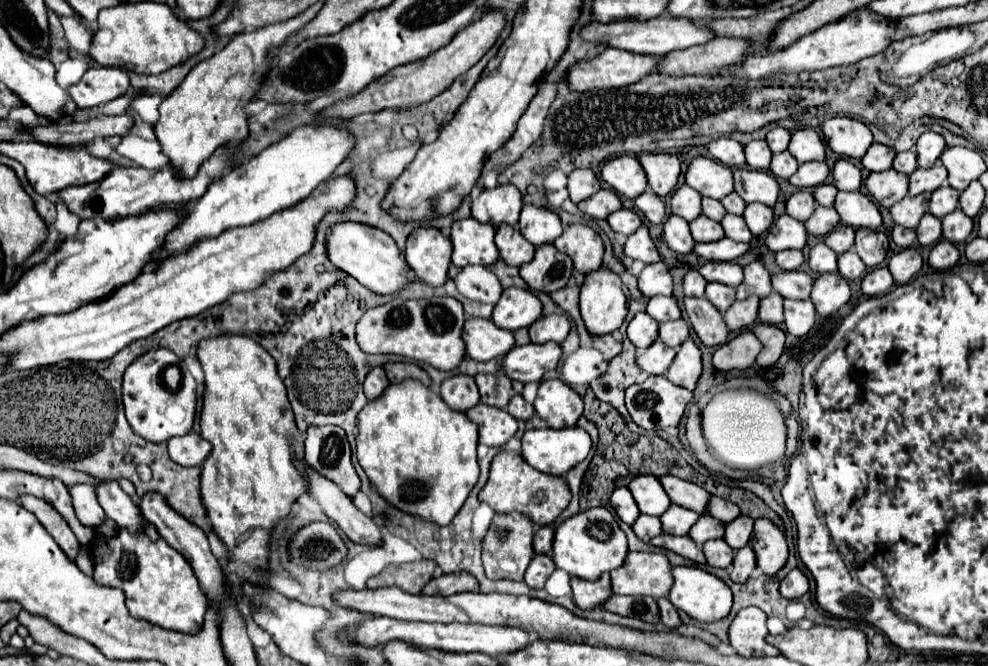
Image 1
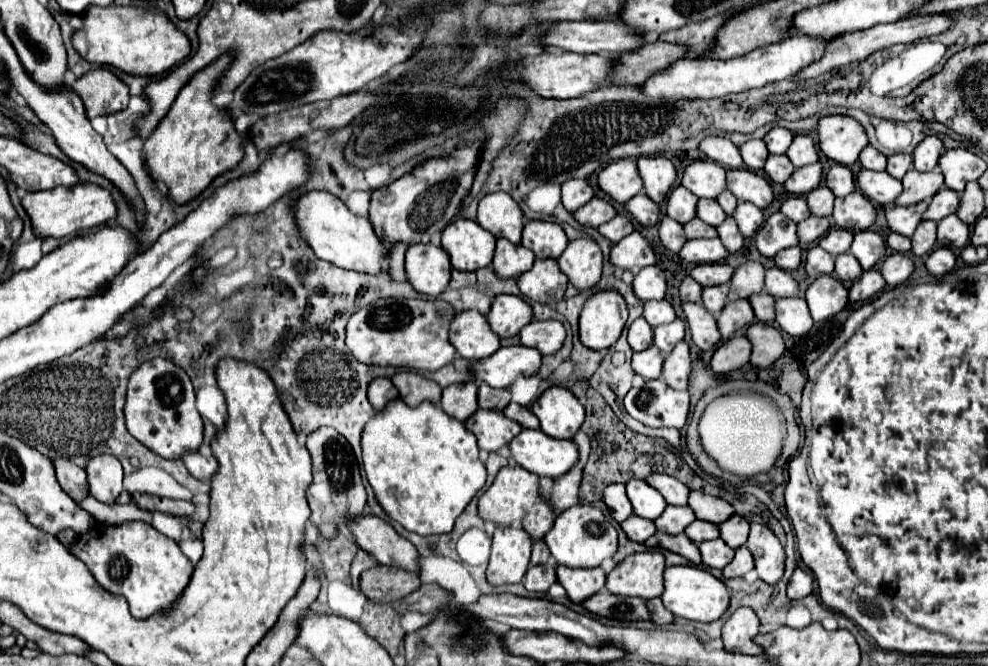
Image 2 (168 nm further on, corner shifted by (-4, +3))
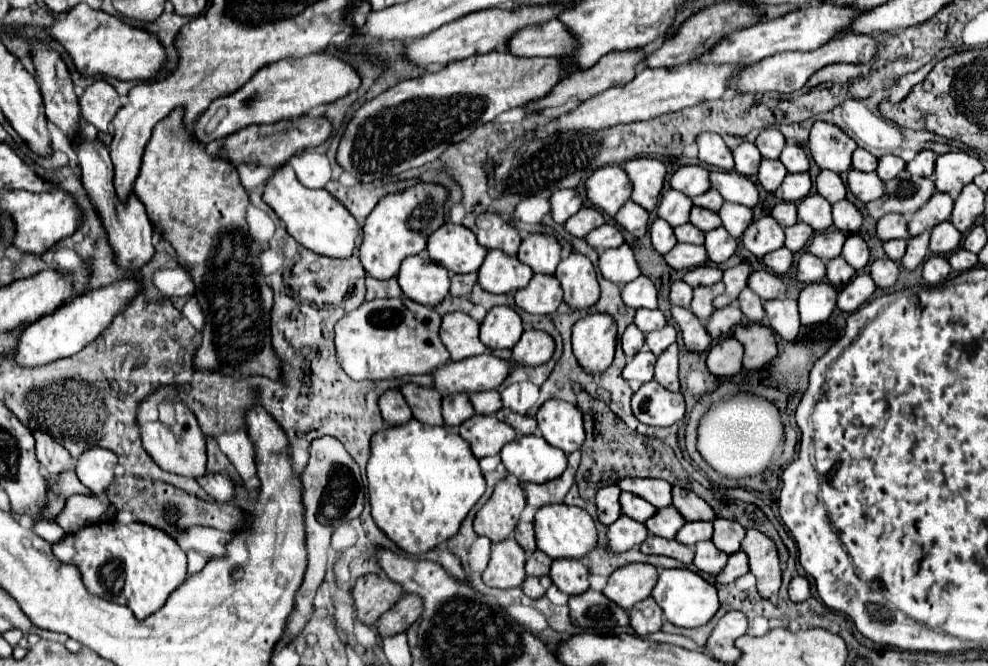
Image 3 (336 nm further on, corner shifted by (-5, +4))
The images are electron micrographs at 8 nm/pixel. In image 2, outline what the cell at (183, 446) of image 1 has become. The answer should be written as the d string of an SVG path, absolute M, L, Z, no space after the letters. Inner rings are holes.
M199 451L197 453L187 453L183 457L183 463L185 463L187 471L199 481L209 481L219 469L215 457L203 457Z

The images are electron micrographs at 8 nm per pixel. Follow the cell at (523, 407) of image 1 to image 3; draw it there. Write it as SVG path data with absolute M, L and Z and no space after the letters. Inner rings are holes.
M502 408L496 412L496 418L510 424L518 434L534 434L536 432L536 418L524 416L524 414L516 414L510 408Z

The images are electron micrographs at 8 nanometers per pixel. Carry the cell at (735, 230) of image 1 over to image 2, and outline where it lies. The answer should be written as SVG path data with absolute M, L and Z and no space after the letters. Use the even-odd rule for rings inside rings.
M727 217L727 219L717 227L717 233L719 233L719 239L721 239L721 243L725 245L725 249L727 249L729 253L735 253L737 249L741 249L743 237L741 237L741 233L739 233L739 229L737 229L737 225L735 225L735 221L733 221L731 217Z

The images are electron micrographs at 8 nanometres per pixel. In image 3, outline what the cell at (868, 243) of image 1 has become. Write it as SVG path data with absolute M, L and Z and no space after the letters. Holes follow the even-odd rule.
M852 234L852 236L846 238L842 256L846 258L846 262L850 266L854 266L856 270L862 270L870 262L870 248L868 248L868 244L866 244L866 240L862 236Z

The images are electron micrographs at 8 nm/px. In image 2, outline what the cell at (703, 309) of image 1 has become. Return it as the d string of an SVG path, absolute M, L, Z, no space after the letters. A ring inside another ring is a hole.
M683 303L681 309L683 309L683 315L687 319L693 343L701 351L713 349L721 341L715 317L701 303Z

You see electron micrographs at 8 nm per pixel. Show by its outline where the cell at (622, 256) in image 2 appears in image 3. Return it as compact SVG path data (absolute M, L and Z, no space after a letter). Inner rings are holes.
M626 242L618 248L606 250L600 256L600 272L606 280L620 286L632 282L634 278L640 276L640 266L634 258L634 250Z

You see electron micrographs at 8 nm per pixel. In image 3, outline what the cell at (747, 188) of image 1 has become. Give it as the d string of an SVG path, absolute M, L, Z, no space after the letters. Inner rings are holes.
M712 170L710 174L712 188L722 194L726 202L744 204L748 208L754 208L760 202L758 186L744 174L738 172L726 172L726 170Z

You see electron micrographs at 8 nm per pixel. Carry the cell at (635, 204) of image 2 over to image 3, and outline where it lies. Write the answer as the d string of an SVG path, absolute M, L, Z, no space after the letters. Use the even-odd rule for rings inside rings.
M628 200L628 202L620 208L620 212L614 216L614 220L616 220L622 228L626 228L630 234L634 234L636 238L642 238L642 236L648 232L648 218L650 218L648 210L642 208L640 204L632 202L632 200Z

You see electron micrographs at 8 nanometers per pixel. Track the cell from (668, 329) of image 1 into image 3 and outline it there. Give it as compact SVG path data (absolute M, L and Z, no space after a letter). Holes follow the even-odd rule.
M668 324L668 326L664 326L662 330L656 330L656 332L646 334L646 346L648 346L648 350L652 350L656 356L660 356L670 344L676 342L676 336L678 336L676 328Z

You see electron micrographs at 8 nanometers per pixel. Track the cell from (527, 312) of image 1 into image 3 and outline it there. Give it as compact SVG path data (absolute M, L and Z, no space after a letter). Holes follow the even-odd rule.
M494 306L480 324L480 340L490 348L514 348L522 336L522 320L510 306Z

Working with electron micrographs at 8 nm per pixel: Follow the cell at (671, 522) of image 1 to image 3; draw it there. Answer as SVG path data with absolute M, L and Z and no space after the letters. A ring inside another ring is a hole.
M666 506L658 510L650 520L646 520L646 528L650 530L650 534L662 536L662 538L674 538L684 524L686 520L674 506Z

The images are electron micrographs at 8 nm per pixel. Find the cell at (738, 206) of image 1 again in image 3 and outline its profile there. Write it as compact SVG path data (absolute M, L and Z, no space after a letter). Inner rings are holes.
M708 190L706 194L702 194L702 196L698 196L698 198L692 198L692 202L694 202L696 206L708 208L708 210L712 210L712 212L718 212L718 210L722 208L722 204L724 204L724 198L722 198L720 192L716 192L716 190Z

